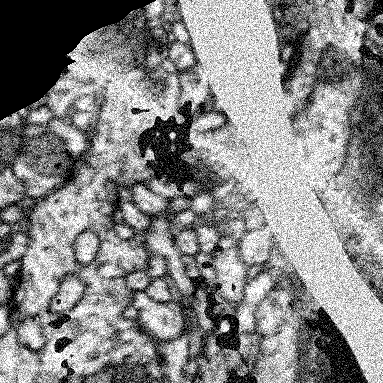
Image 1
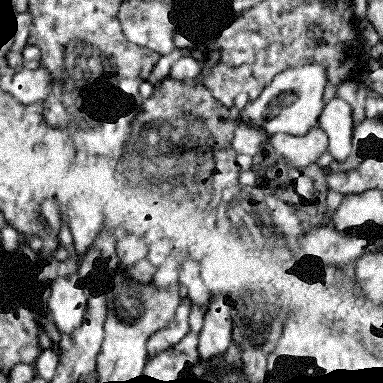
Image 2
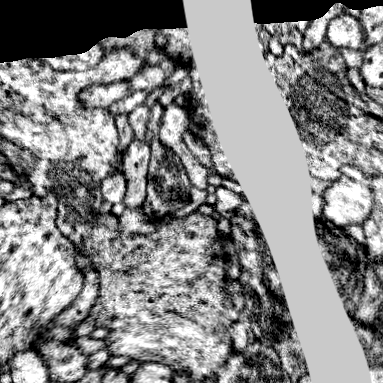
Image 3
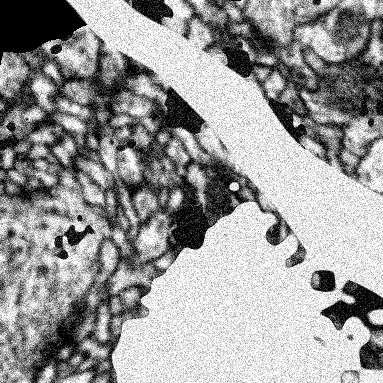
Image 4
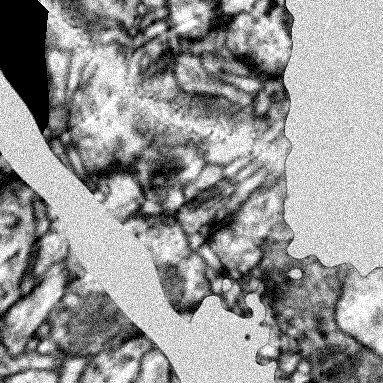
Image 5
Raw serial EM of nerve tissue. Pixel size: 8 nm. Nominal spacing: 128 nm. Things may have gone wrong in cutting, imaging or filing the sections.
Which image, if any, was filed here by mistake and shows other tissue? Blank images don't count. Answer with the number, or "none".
1

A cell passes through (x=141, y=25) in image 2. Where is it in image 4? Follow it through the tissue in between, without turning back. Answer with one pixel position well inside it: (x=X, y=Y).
(x=201, y=36)

